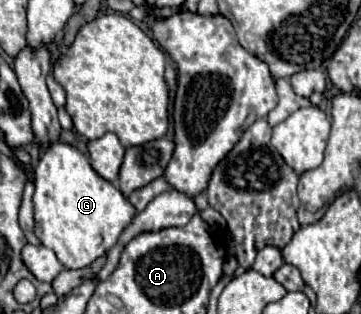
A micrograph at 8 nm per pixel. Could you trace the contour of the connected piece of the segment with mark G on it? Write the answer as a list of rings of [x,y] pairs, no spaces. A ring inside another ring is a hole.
[[[53,142],[35,168],[35,234],[55,250],[65,268],[87,268],[93,260],[107,254],[125,226],[137,214],[115,184],[99,178],[85,154],[67,142]]]

